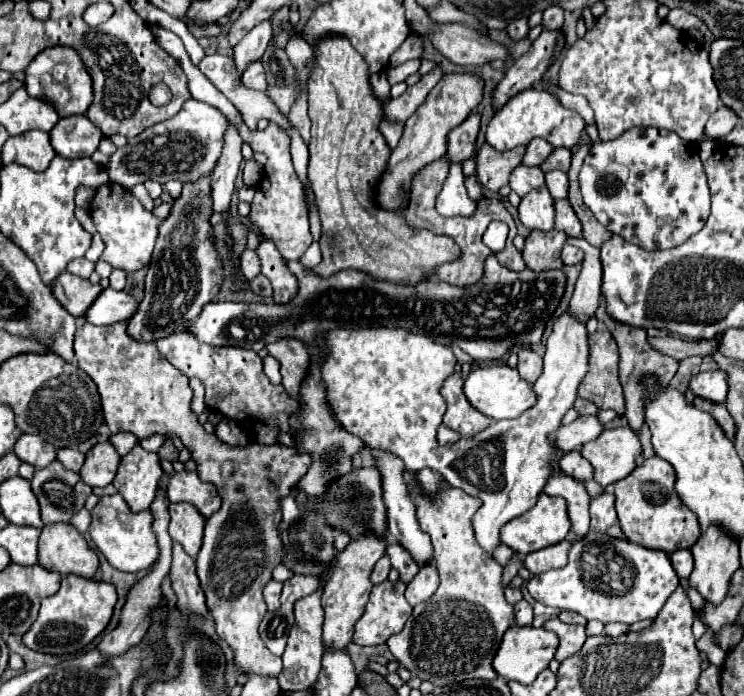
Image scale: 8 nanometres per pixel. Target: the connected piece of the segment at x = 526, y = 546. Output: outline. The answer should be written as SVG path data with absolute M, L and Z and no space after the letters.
M542 492L540 500L524 516L518 516L516 520L510 520L508 524L504 524L504 528L500 532L500 540L504 544L508 544L514 552L518 552L520 556L526 556L530 552L536 552L546 546L562 542L566 538L566 534L570 532L570 528L572 528L572 524L570 524L568 512L566 512L564 498L548 496Z

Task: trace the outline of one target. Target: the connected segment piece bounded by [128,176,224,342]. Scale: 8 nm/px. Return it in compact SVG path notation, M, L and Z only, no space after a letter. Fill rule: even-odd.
M206 176L194 184L184 184L170 216L160 226L158 242L146 274L144 298L138 312L128 320L128 336L134 340L156 342L176 330L182 330L186 322L196 320L202 306L218 294L224 280L224 268L218 252L214 250L214 242L208 238L210 216L210 178Z

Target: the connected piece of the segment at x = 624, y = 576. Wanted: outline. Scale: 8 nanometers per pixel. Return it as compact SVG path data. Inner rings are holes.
M590 530L588 536L572 542L564 568L532 576L526 588L534 600L560 610L578 612L586 620L634 624L658 616L664 602L678 588L678 576L670 556L662 550L648 550L626 538L612 538Z

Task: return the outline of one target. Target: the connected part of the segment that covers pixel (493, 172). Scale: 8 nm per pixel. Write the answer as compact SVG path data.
M484 144L476 156L478 182L488 190L498 192L502 186L508 184L512 170L522 164L524 152L526 152L526 146L516 146L512 150L498 152L490 144Z

